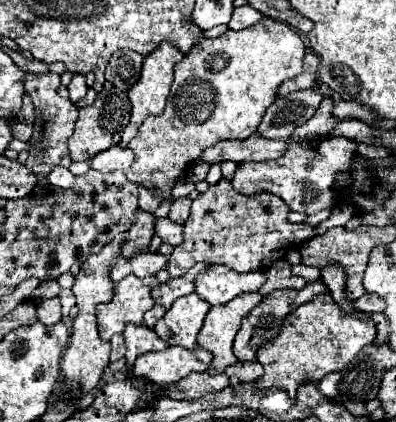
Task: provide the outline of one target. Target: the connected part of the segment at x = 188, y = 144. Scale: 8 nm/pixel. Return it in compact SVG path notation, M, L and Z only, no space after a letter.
M261 18L257 24L243 30L227 30L219 38L203 38L181 62L175 64L175 80L171 84L171 96L167 98L165 112L161 116L147 118L137 136L129 142L135 152L135 162L127 172L127 178L135 184L157 186L163 198L169 198L171 188L179 174L189 168L197 156L225 138L249 138L261 122L263 112L277 100L279 86L303 72L305 44L301 36L285 22L273 18Z

